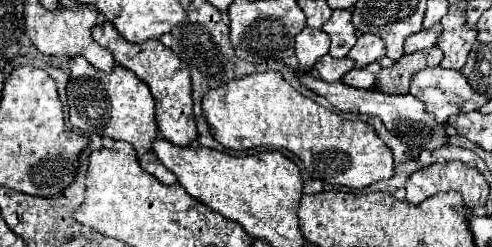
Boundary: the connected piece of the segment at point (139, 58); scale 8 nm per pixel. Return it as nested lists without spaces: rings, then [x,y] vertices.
[[[104,21],[92,27],[92,37],[96,43],[106,47],[118,65],[130,69],[140,81],[144,81],[156,101],[156,127],[158,133],[174,143],[174,145],[190,145],[196,141],[196,123],[192,117],[192,85],[190,85],[190,73],[186,73],[184,63],[158,39],[150,39],[146,43],[130,43],[126,41],[112,23]]]

